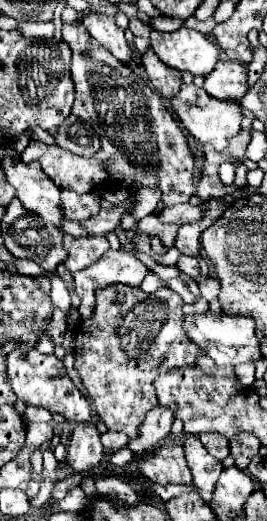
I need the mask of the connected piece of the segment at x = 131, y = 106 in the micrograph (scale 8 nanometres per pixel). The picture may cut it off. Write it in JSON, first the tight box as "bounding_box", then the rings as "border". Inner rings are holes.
{"bounding_box":[39,24,195,206],"border":[[[63,24],[63,40],[73,50],[71,78],[75,82],[75,102],[73,108],[85,110],[85,114],[95,114],[93,124],[97,124],[97,134],[101,136],[101,150],[91,156],[75,156],[59,146],[41,146],[39,162],[47,176],[65,190],[85,194],[95,186],[111,182],[111,170],[137,168],[160,174],[159,188],[163,192],[163,204],[173,206],[187,202],[193,192],[195,158],[187,146],[185,134],[167,112],[159,94],[139,76],[135,76],[127,66],[115,60],[103,46],[99,46],[81,24]]]}

